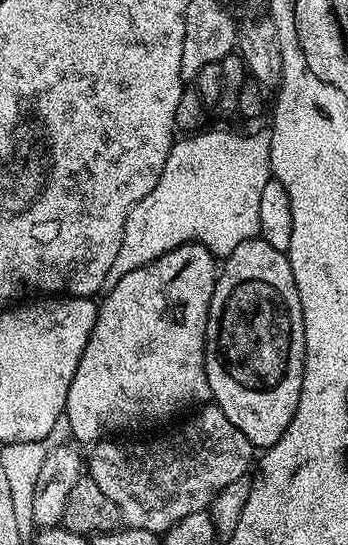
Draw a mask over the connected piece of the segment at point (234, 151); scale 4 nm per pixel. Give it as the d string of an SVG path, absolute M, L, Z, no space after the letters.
M208 130L182 137L185 138L182 142L181 139L174 141L167 164L163 164L159 184L155 184L155 188L129 210L119 256L115 256L115 264L111 264L111 272L107 272L105 277L106 291L115 288L127 272L135 272L135 268L143 268L143 264L151 264L151 260L188 242L202 242L213 255L227 256L235 252L239 244L260 235L259 200L263 197L263 184L267 184L271 177L271 140L268 133L232 134L229 130Z

